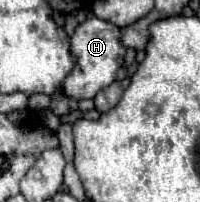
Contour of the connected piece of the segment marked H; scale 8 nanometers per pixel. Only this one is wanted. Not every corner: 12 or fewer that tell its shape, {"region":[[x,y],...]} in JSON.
{"region":[[96,16],[70,38],[68,98],[94,98],[124,62],[120,28]]}

